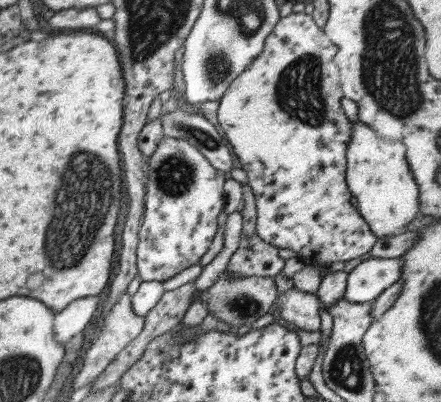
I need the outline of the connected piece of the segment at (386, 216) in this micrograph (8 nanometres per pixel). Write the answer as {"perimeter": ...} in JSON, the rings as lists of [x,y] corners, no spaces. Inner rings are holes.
{"perimeter":[[[358,119],[352,124],[350,140],[346,147],[346,158],[347,185],[358,202],[358,212],[365,218],[371,231],[378,239],[402,233],[402,228],[408,226],[408,223],[420,214],[418,183],[411,173],[410,161],[406,156],[406,147],[401,142],[381,139],[365,122]]]}

